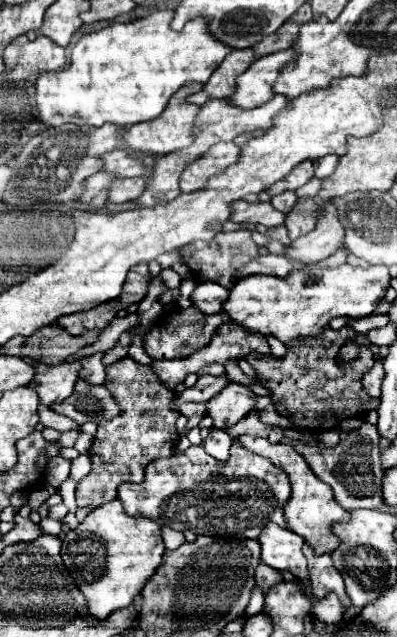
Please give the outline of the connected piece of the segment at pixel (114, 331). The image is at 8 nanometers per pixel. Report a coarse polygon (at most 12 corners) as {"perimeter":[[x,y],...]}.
{"perimeter":[[139,313],[115,317],[93,345],[83,347],[71,359],[81,359],[117,345],[123,331],[139,323]]}

